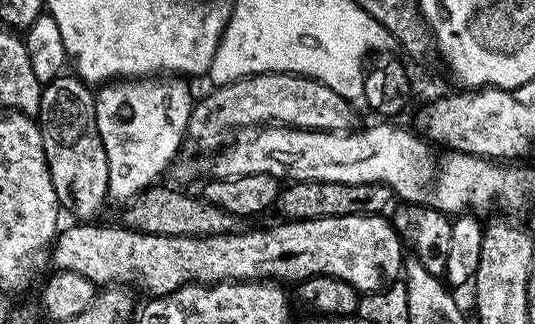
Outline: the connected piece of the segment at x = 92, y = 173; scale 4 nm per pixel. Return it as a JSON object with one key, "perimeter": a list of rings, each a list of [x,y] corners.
{"perimeter":[[[64,74],[51,81],[46,85],[39,93],[39,115],[37,117],[37,123],[39,125],[39,133],[43,139],[43,149],[45,150],[45,158],[47,159],[47,165],[49,166],[49,174],[53,178],[53,190],[57,194],[59,199],[59,207],[64,213],[67,212],[79,222],[91,222],[96,219],[95,216],[103,208],[103,203],[108,203],[109,197],[107,195],[107,187],[109,186],[109,162],[107,161],[107,155],[105,154],[105,146],[101,142],[101,134],[97,130],[97,110],[95,109],[95,92],[84,81],[80,80],[78,76],[74,74]]]}

